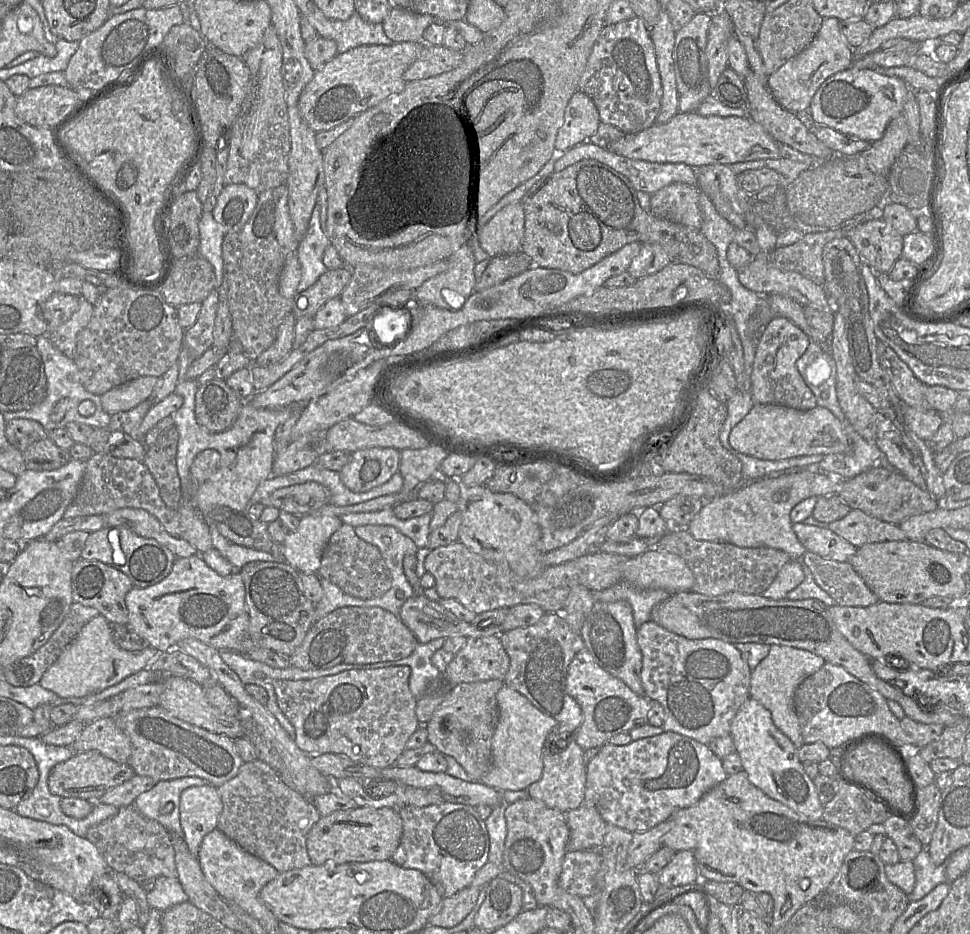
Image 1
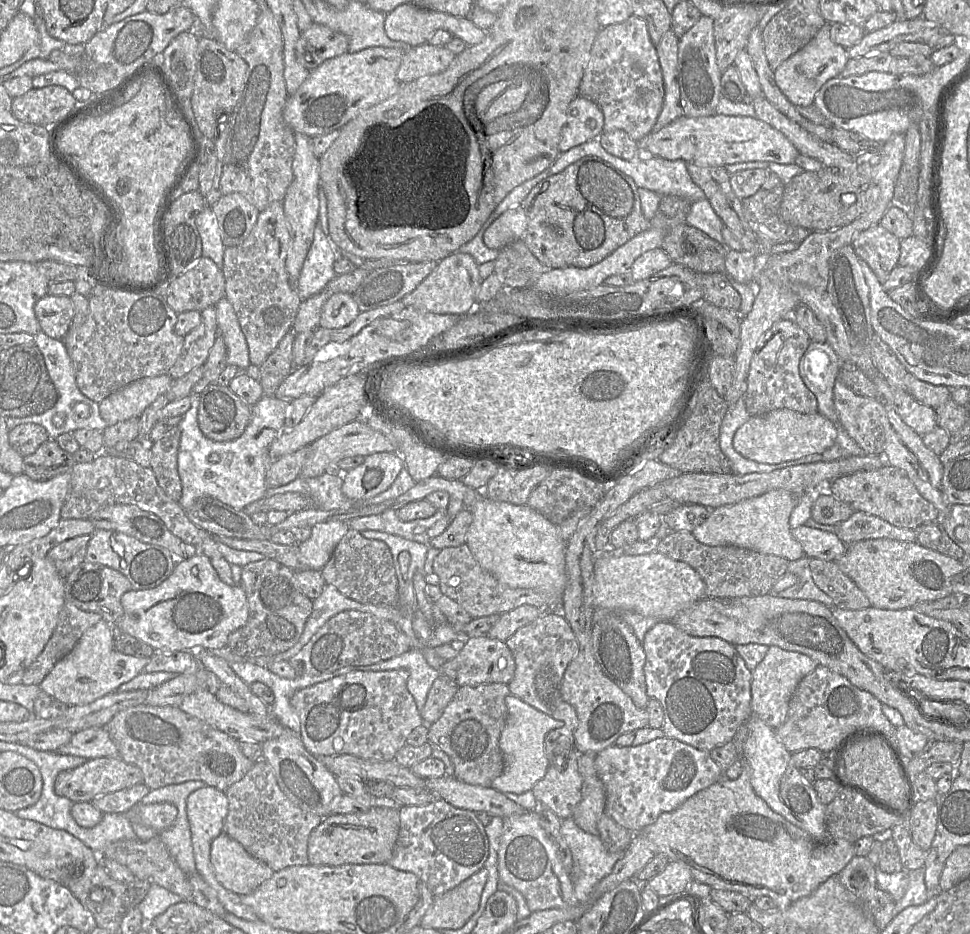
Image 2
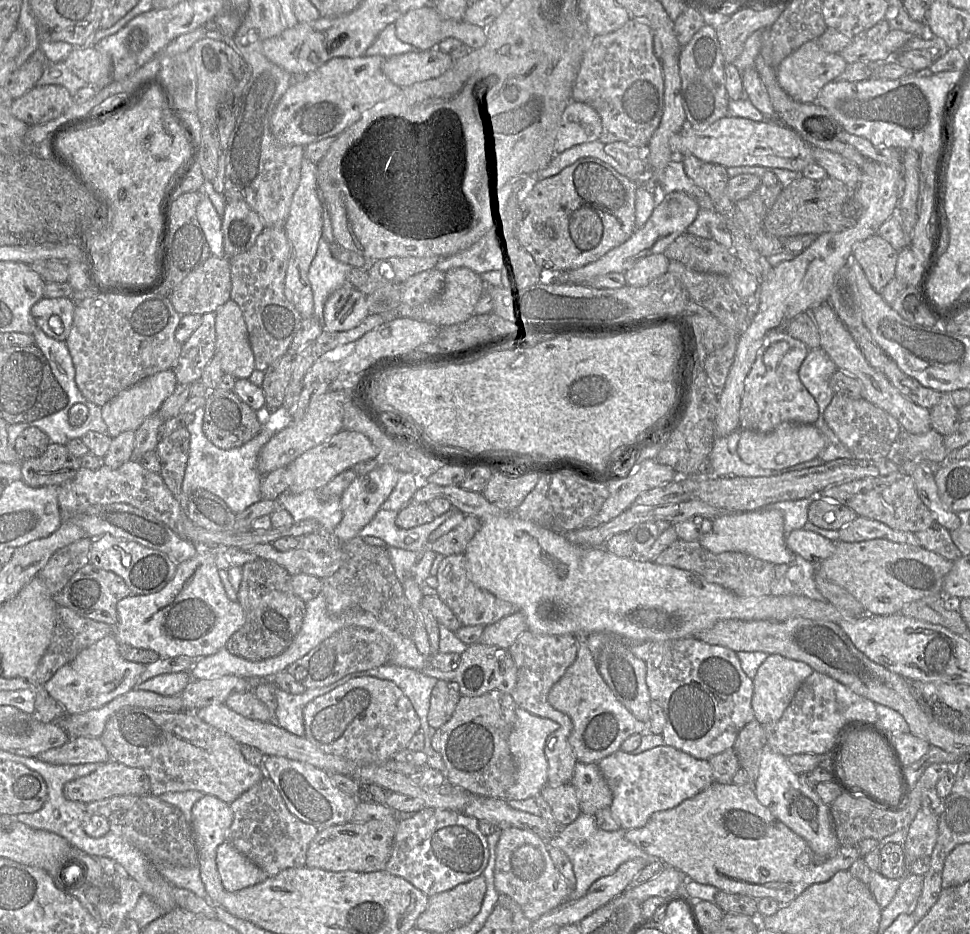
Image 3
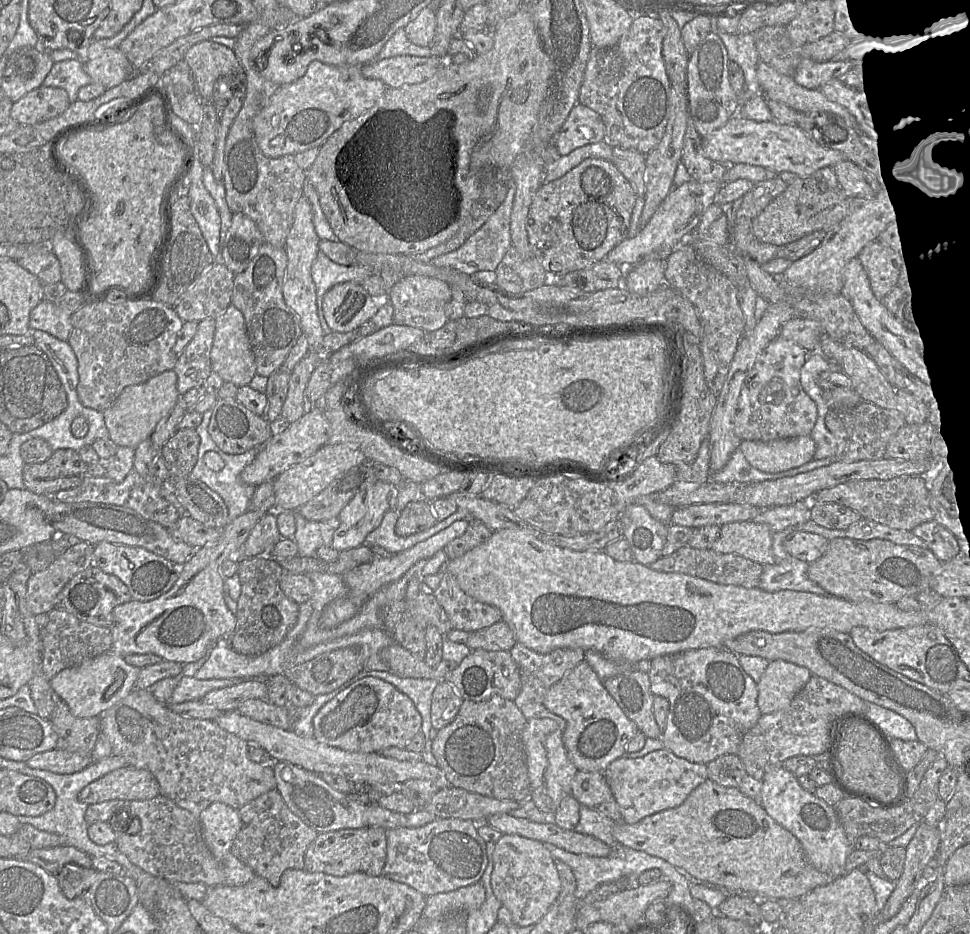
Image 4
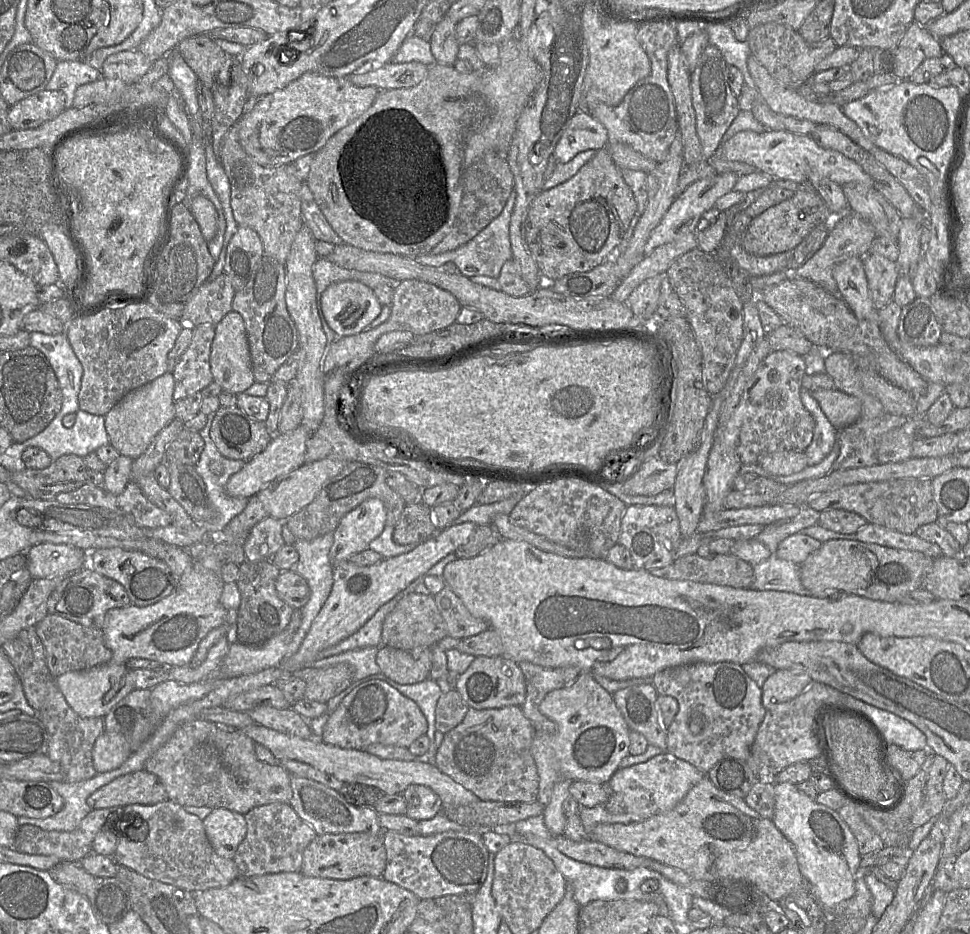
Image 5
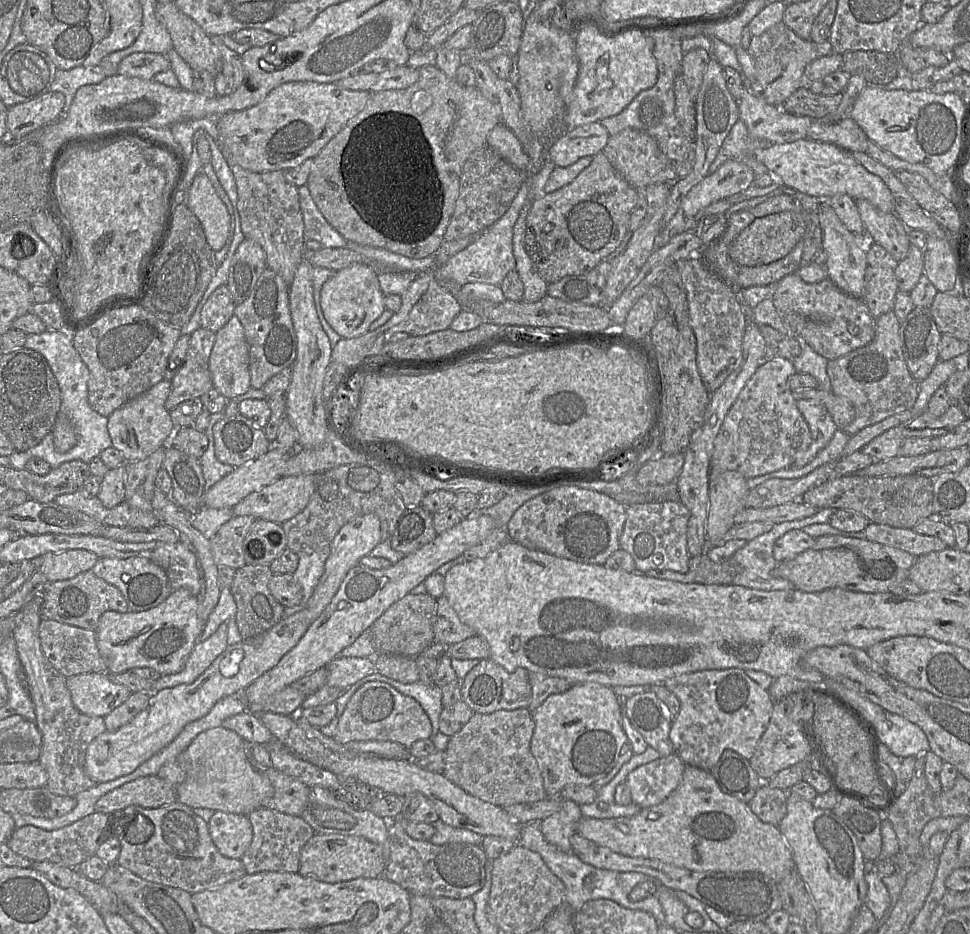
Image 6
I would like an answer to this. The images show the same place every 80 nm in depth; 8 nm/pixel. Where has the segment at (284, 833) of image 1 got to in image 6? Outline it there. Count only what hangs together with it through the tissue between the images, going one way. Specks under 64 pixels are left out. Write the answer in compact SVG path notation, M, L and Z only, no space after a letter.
M267 807L258 808L247 816L252 825L253 839L240 859L245 866L246 873L298 872L300 852L315 834L313 828L300 816L285 814Z

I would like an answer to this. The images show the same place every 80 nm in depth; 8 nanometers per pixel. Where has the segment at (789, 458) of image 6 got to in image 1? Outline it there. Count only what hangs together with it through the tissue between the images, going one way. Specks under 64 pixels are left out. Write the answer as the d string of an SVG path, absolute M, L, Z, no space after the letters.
M775 316L764 329L757 345L751 373L751 394L755 404L778 404L797 410L817 406L816 397L799 373L796 362L810 343L809 337L793 322Z

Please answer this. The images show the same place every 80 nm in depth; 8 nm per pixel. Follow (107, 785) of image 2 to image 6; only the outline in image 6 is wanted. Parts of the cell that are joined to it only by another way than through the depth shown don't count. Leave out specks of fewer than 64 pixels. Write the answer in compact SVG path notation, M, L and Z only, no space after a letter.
M152 775L137 778L104 794L96 802L95 811L110 814L129 806L158 808L176 801L176 787Z

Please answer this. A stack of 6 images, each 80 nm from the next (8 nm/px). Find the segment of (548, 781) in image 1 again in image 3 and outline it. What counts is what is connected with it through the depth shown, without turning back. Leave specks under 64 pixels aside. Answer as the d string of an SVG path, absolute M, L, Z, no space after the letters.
M571 783L558 787L546 785L540 795L551 807L554 818L561 827L572 823L581 813L579 799Z

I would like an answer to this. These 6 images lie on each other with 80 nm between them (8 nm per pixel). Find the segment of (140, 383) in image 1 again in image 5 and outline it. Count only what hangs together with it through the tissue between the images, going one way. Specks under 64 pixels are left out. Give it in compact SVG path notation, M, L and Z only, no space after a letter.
M171 372L127 393L106 415L105 429L110 444L133 460L140 457L156 435L175 418L175 382Z

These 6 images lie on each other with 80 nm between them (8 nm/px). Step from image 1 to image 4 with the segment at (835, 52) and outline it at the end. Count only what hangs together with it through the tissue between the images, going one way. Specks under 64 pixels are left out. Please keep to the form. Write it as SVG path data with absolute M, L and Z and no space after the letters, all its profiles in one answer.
M804 58L797 66L793 79L798 85L806 89L820 89L832 79L843 75L847 67L833 60L815 62L811 59Z

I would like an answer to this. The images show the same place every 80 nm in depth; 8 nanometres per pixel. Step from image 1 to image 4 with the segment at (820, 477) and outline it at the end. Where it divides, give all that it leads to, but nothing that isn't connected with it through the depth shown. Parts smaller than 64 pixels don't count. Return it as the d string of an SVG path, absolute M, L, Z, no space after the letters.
M755 521L731 522L720 526L721 535L711 550L721 554L737 554L761 564L775 564L771 529Z

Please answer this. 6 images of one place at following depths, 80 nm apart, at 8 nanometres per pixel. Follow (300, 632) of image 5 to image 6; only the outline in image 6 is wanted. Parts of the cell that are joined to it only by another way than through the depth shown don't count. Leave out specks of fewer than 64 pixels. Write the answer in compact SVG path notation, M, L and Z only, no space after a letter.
M326 546L313 553L297 553L299 564L293 575L302 587L303 597L299 605L285 608L285 616L290 616L305 607L325 572L325 563L330 554L330 549L331 546Z

